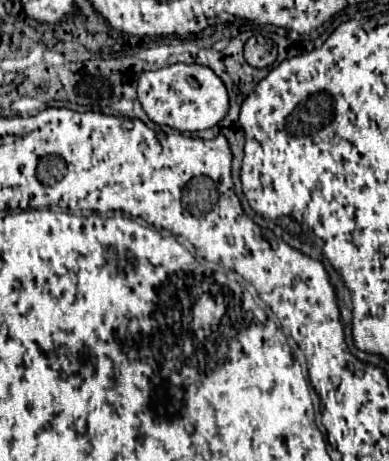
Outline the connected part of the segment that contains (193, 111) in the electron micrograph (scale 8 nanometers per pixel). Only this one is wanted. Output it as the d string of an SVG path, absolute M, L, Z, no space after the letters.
M174 64L138 78L138 100L154 124L166 124L179 132L196 132L216 126L228 112L224 82L206 66Z

